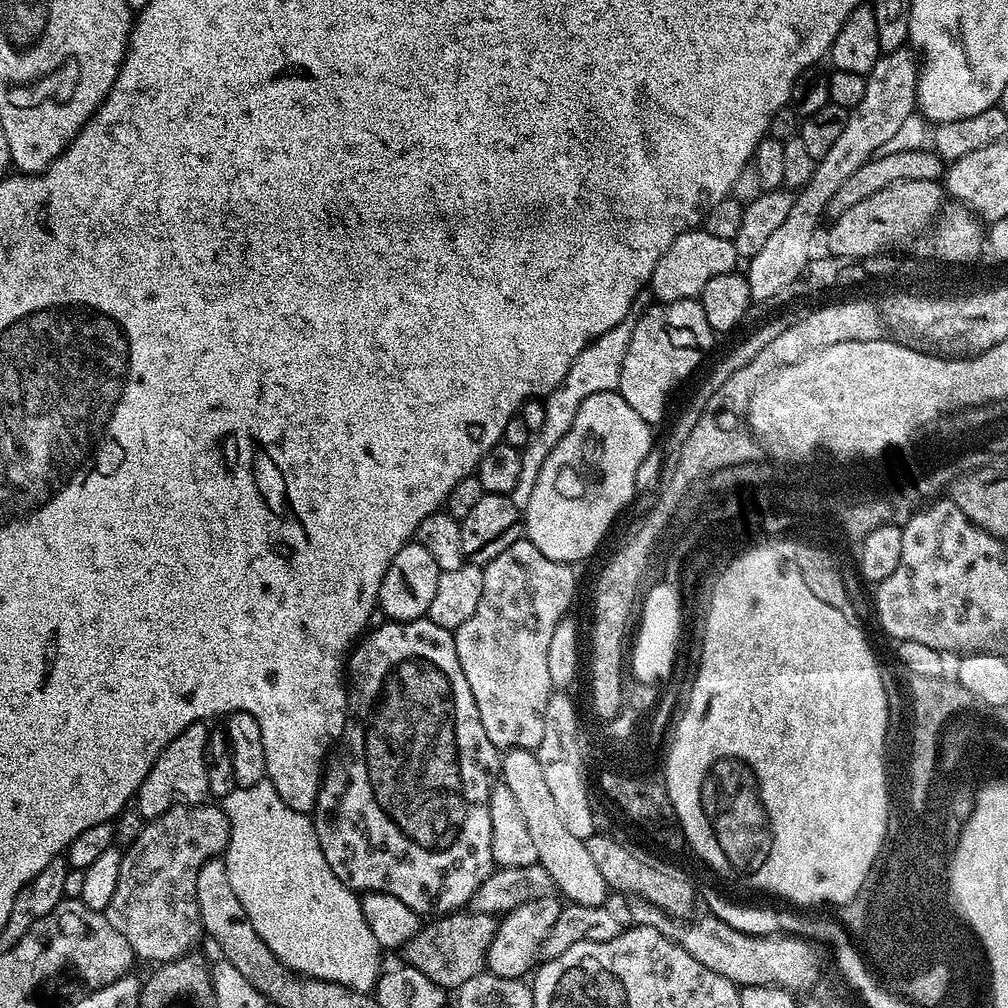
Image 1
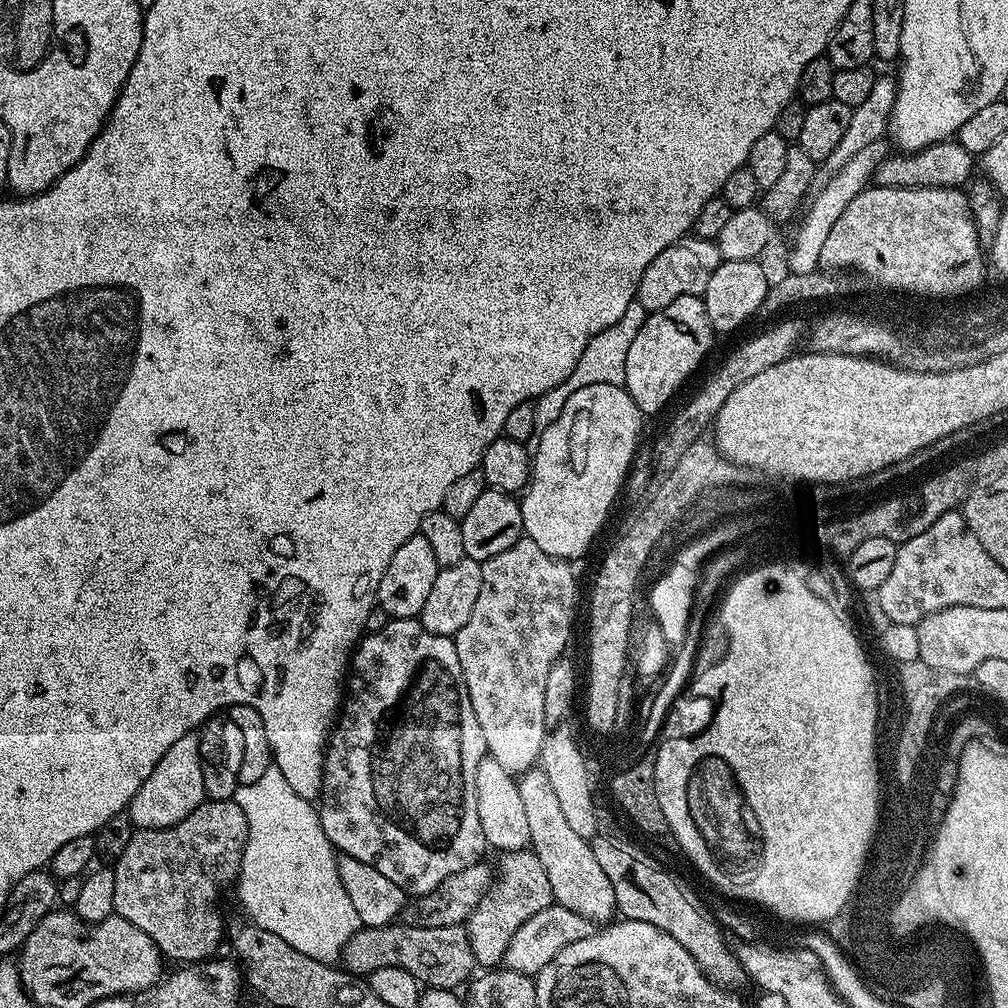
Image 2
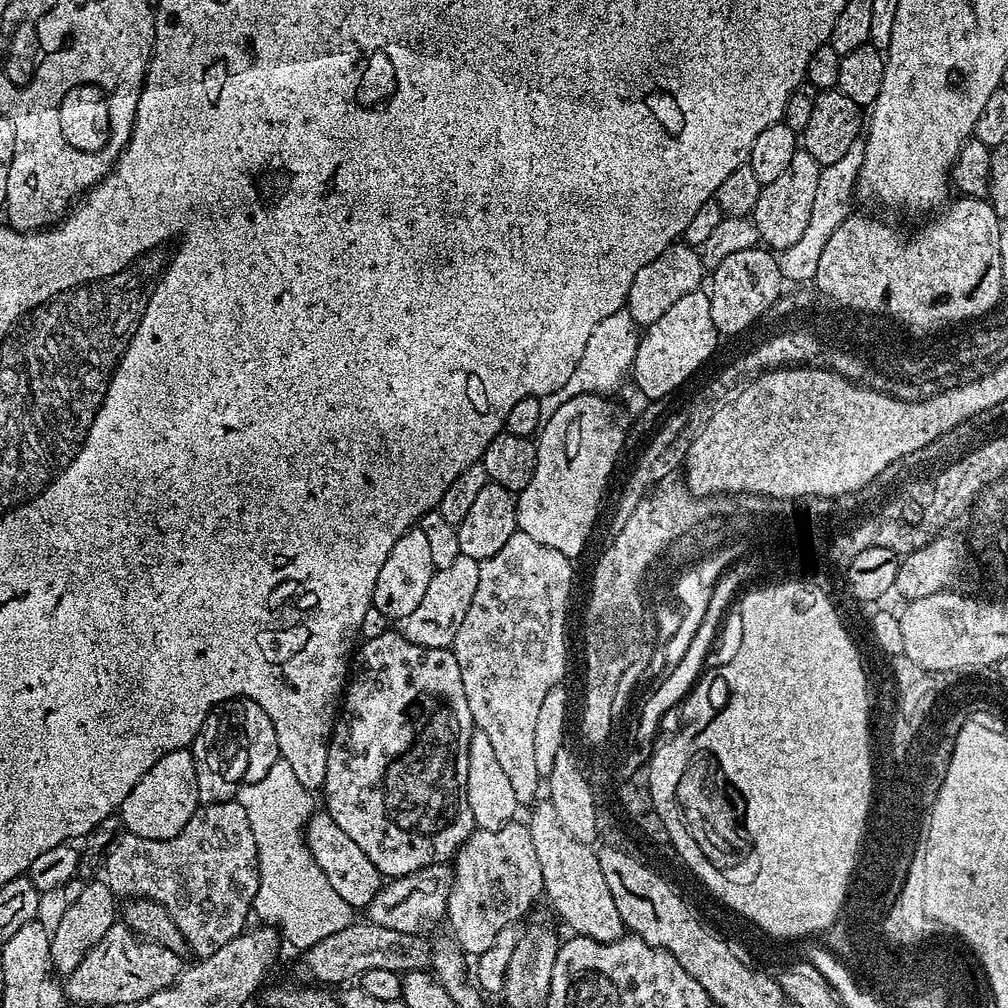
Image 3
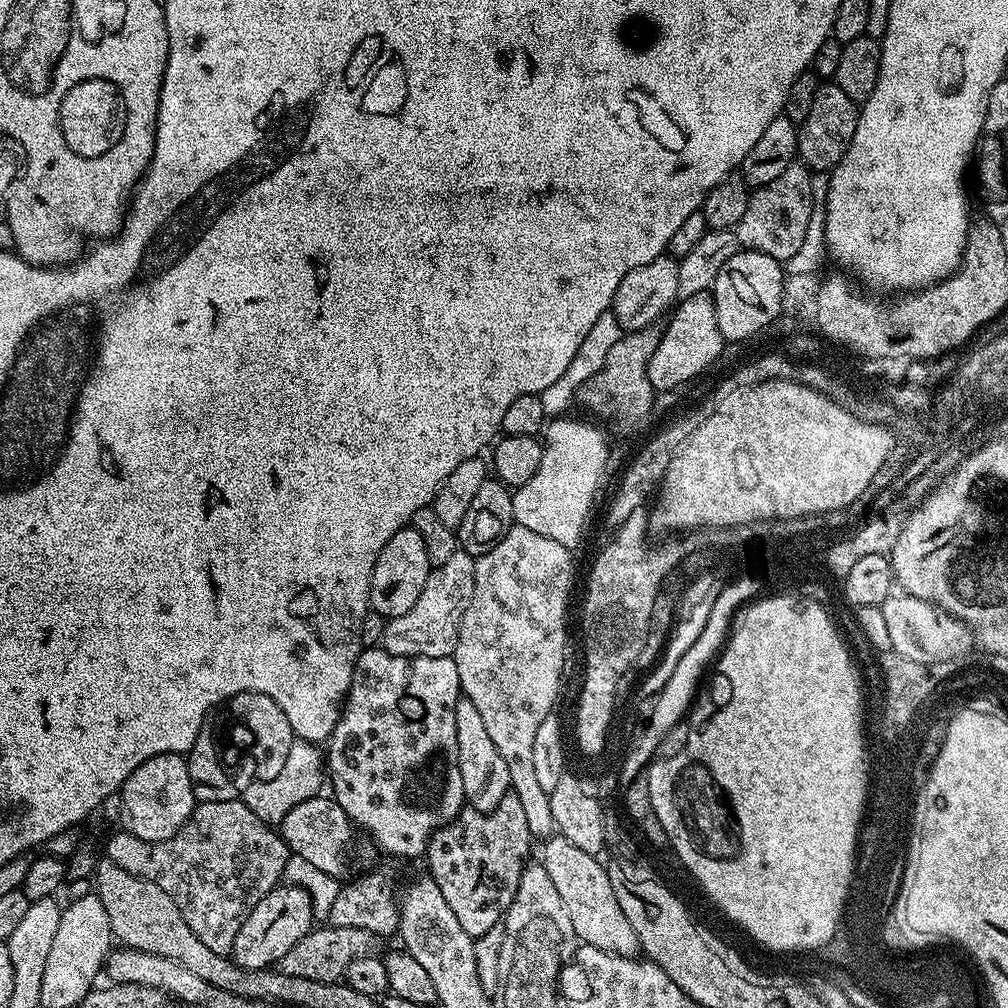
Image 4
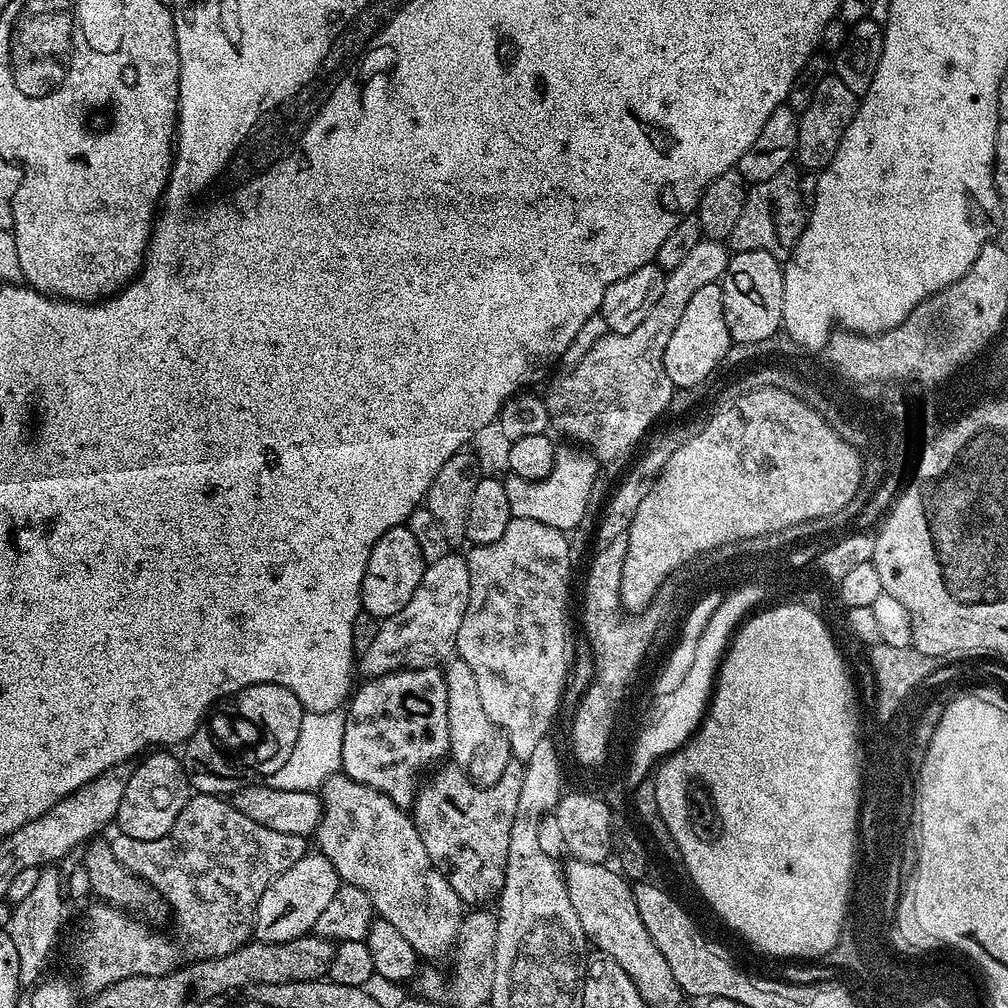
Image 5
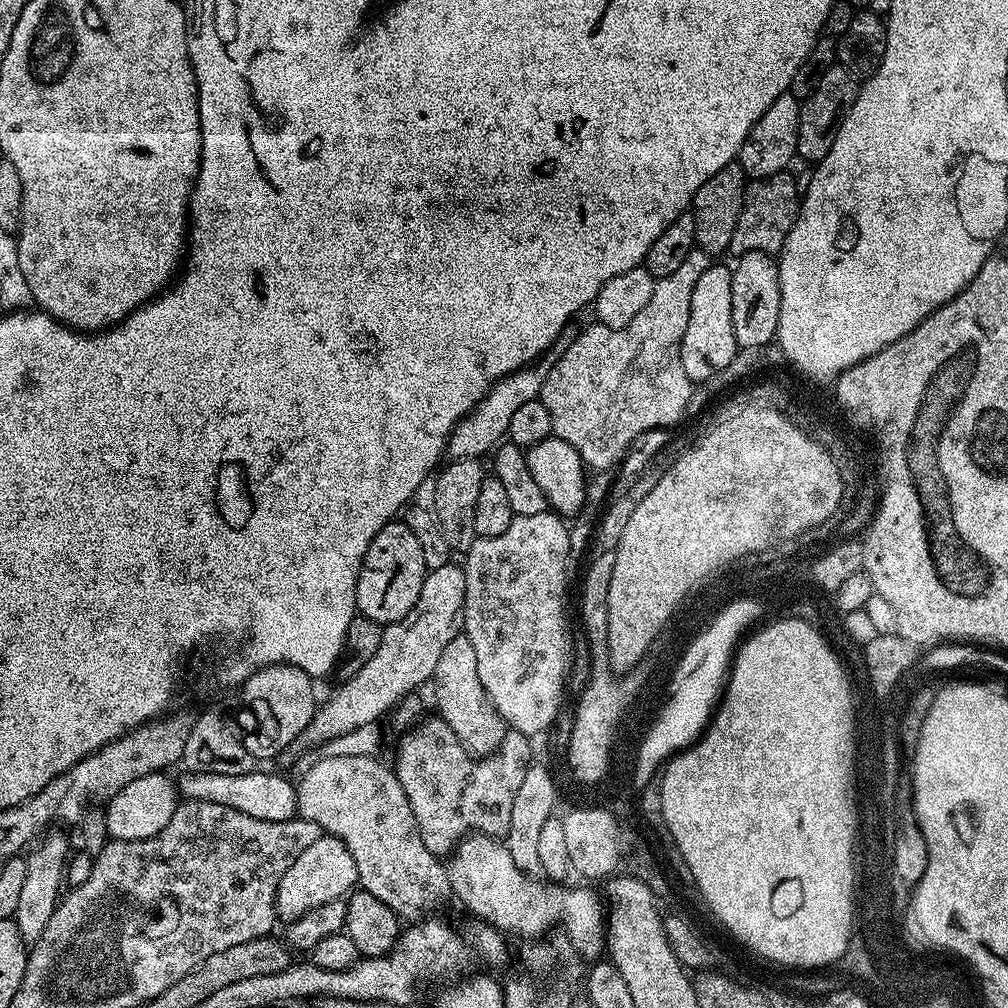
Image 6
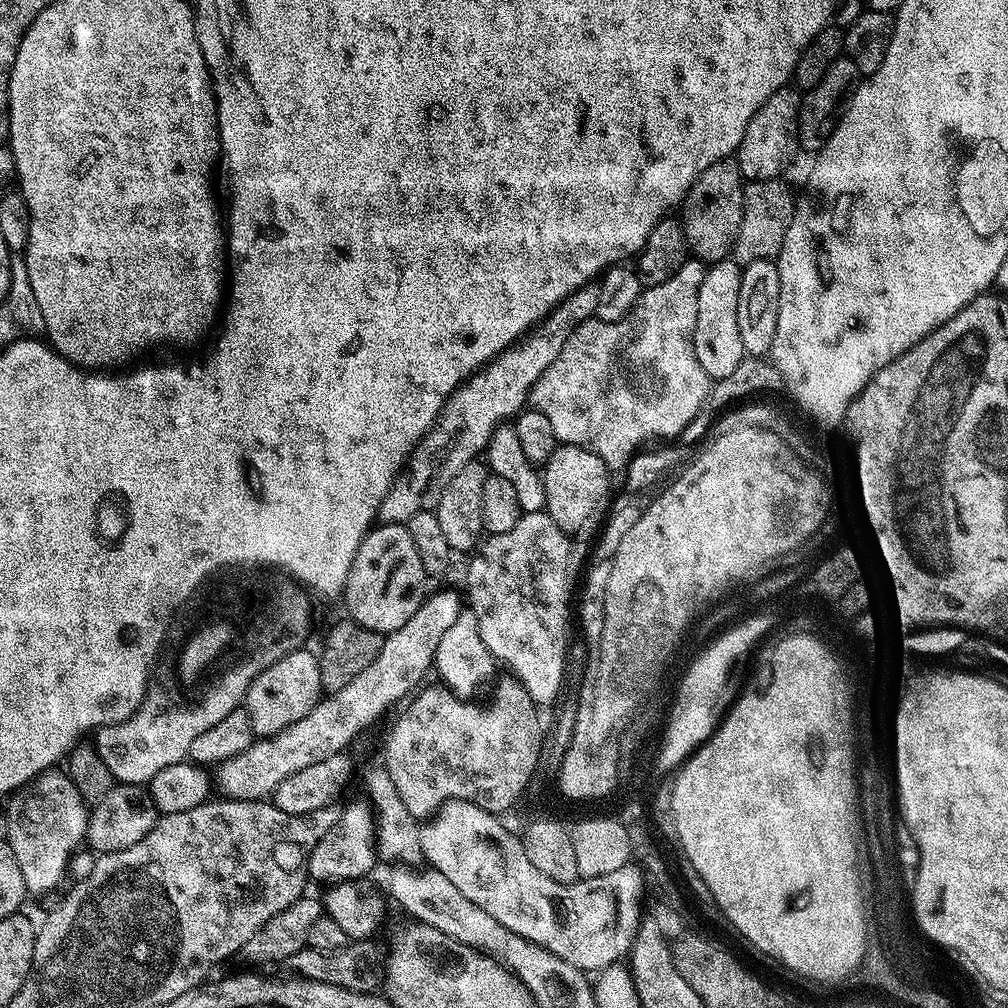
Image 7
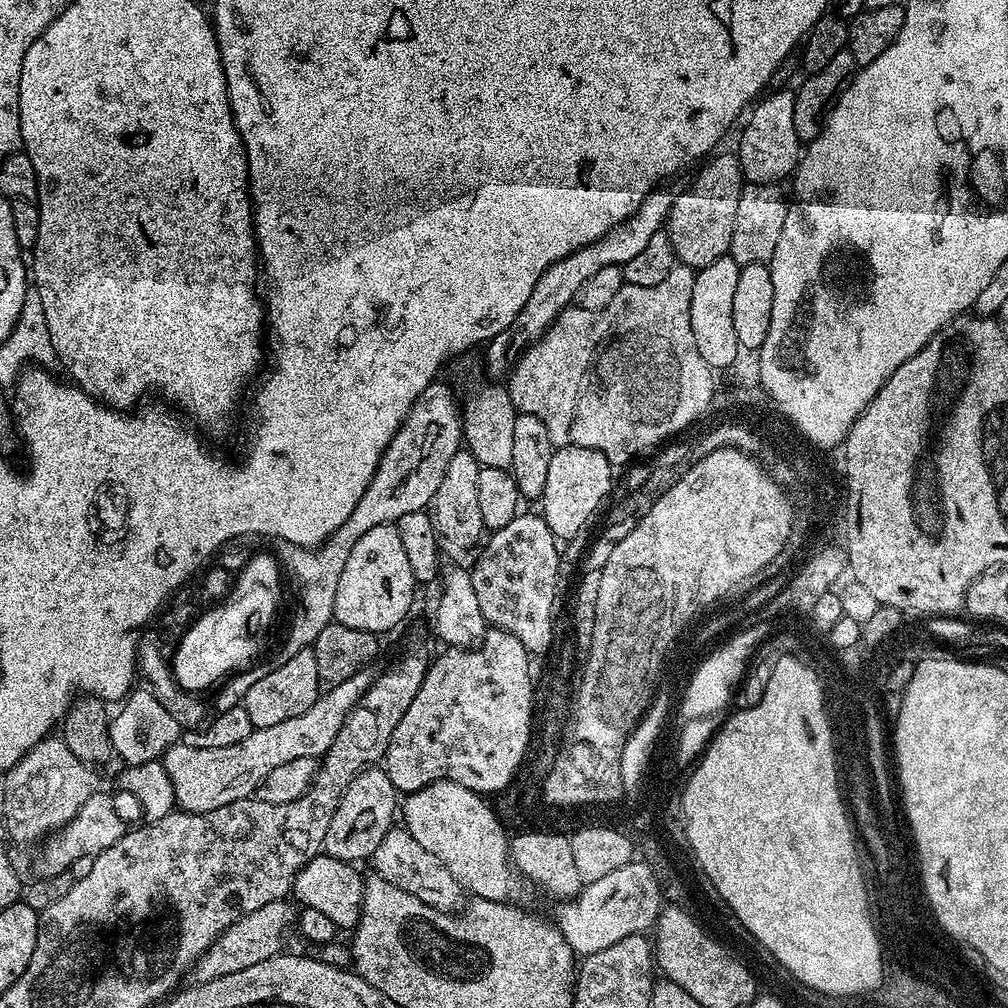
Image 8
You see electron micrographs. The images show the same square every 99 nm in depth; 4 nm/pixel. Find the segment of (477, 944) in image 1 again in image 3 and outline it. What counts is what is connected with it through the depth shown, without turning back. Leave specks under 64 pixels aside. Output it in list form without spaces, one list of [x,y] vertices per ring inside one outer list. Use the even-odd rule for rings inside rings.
[[[354,922],[338,934],[329,934],[303,953],[304,964],[310,975],[321,985],[347,985],[355,981],[366,970],[394,970],[401,974],[418,972],[429,967],[433,945],[424,941],[423,935],[402,930],[386,930],[386,926],[374,926],[367,922]]]

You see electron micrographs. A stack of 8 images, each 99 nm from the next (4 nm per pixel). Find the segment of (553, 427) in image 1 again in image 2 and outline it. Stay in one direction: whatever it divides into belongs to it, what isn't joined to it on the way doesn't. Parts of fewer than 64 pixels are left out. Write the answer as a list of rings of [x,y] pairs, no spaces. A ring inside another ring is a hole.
[[[633,302],[630,306],[626,306],[626,314],[622,314],[622,318],[614,322],[614,326],[606,326],[602,334],[594,334],[594,338],[590,338],[586,350],[582,350],[582,358],[578,358],[569,376],[558,386],[554,386],[554,390],[536,397],[534,422],[537,429],[543,430],[546,426],[550,426],[550,422],[558,422],[558,414],[562,414],[562,406],[566,406],[566,398],[570,398],[574,390],[582,390],[582,386],[594,386],[598,382],[623,385],[626,378],[626,353],[634,343],[638,330],[642,330],[645,315],[643,306],[639,302]]]

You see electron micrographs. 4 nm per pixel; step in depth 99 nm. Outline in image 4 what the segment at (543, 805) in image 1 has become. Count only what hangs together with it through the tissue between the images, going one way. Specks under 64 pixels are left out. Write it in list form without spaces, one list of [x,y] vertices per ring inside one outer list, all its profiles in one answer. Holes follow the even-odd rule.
[[[553,834],[543,841],[542,863],[546,874],[550,874],[558,895],[570,913],[570,923],[580,944],[589,944],[598,950],[606,950],[619,956],[636,956],[640,952],[638,934],[630,926],[618,898],[614,898],[614,886],[610,886],[605,865],[595,855],[574,846],[564,836]]]

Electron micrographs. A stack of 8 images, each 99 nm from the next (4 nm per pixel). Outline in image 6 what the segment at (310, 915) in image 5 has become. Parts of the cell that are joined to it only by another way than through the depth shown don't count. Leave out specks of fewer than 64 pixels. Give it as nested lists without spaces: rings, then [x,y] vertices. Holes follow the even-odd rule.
[[[321,834],[318,842],[311,844],[307,850],[302,850],[298,858],[282,874],[276,891],[276,914],[281,921],[291,922],[302,918],[314,906],[323,906],[325,902],[343,900],[357,887],[358,866],[346,850],[346,846],[338,838],[327,834]]]

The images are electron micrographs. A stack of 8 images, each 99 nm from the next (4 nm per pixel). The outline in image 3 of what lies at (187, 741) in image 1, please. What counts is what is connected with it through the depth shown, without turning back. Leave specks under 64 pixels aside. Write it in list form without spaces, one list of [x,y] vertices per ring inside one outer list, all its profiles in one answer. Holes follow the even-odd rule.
[[[179,748],[158,758],[158,762],[138,778],[138,786],[134,786],[122,802],[118,820],[124,823],[123,831],[138,834],[138,838],[165,840],[174,838],[174,834],[190,822],[200,805],[198,778],[194,778],[194,758],[188,748]]]

